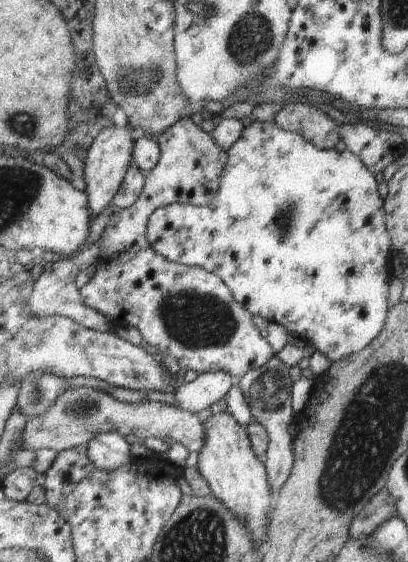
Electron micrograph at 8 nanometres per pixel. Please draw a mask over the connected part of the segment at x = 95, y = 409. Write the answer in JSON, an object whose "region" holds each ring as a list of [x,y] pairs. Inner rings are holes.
{"region":[[[77,387],[63,392],[55,404],[39,418],[31,418],[23,430],[23,446],[28,451],[49,448],[57,452],[74,449],[86,445],[97,438],[99,434],[114,432],[127,436],[131,432],[140,439],[151,436],[157,438],[171,438],[187,448],[188,452],[201,452],[205,446],[207,430],[201,418],[194,412],[187,412],[181,408],[165,402],[125,403],[119,402],[109,394],[91,387]]]}

